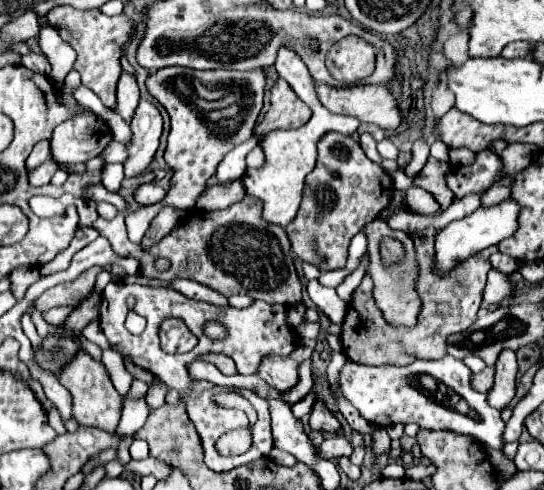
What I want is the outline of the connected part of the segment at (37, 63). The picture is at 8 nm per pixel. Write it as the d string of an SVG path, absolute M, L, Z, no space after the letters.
M30 52L30 54L22 56L20 64L26 66L26 68L30 68L30 70L34 70L34 72L38 72L38 74L44 74L44 76L48 76L48 72L50 72L50 64L48 64L48 60L42 54Z

